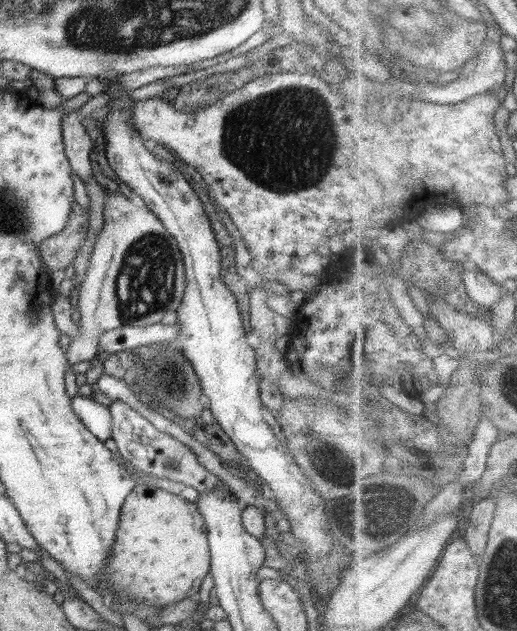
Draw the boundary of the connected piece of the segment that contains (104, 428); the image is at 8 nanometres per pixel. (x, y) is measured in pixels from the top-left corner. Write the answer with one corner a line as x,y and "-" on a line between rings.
79,396
71,401
75,415
99,440
105,441
112,435
112,417
107,405
101,405
91,397

